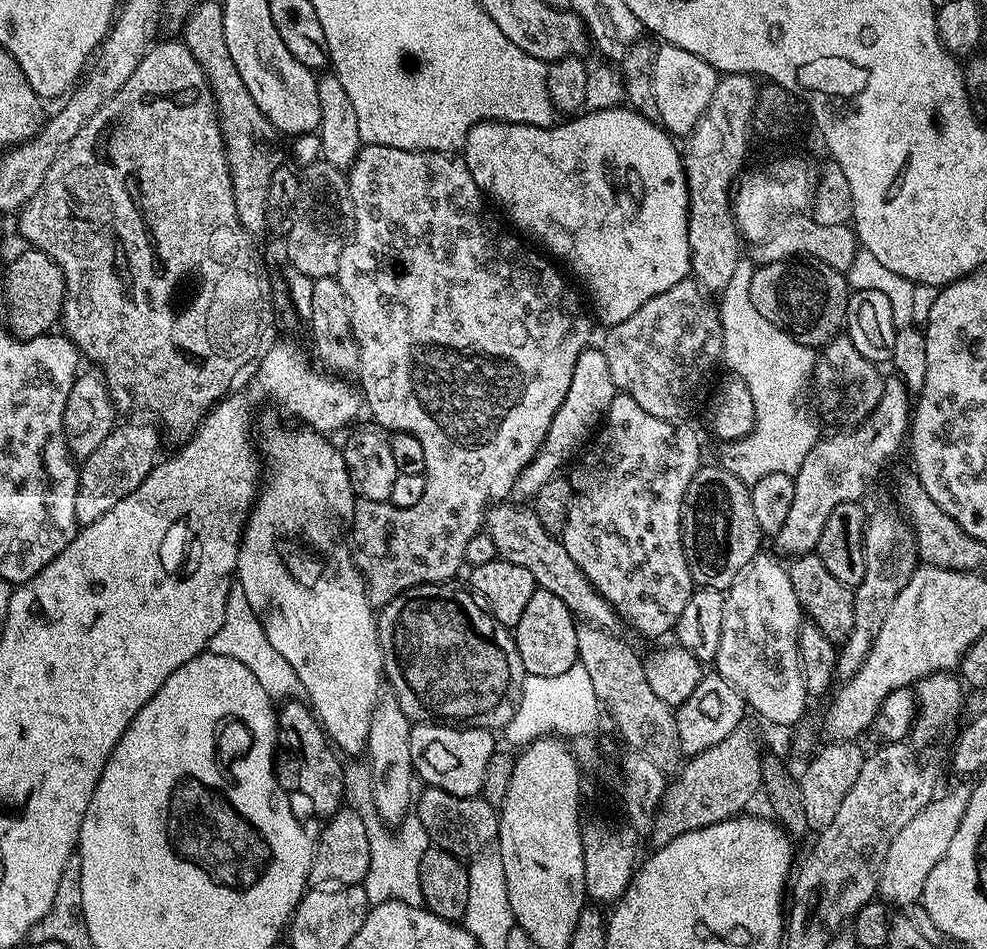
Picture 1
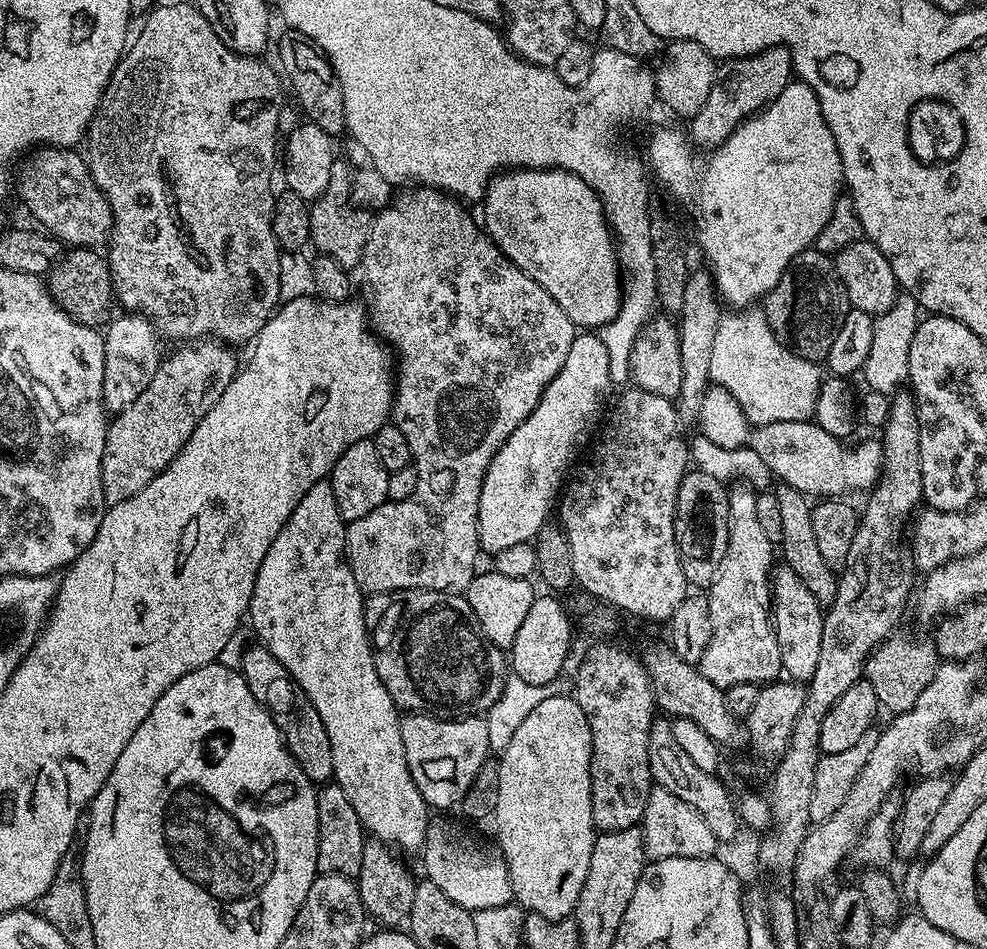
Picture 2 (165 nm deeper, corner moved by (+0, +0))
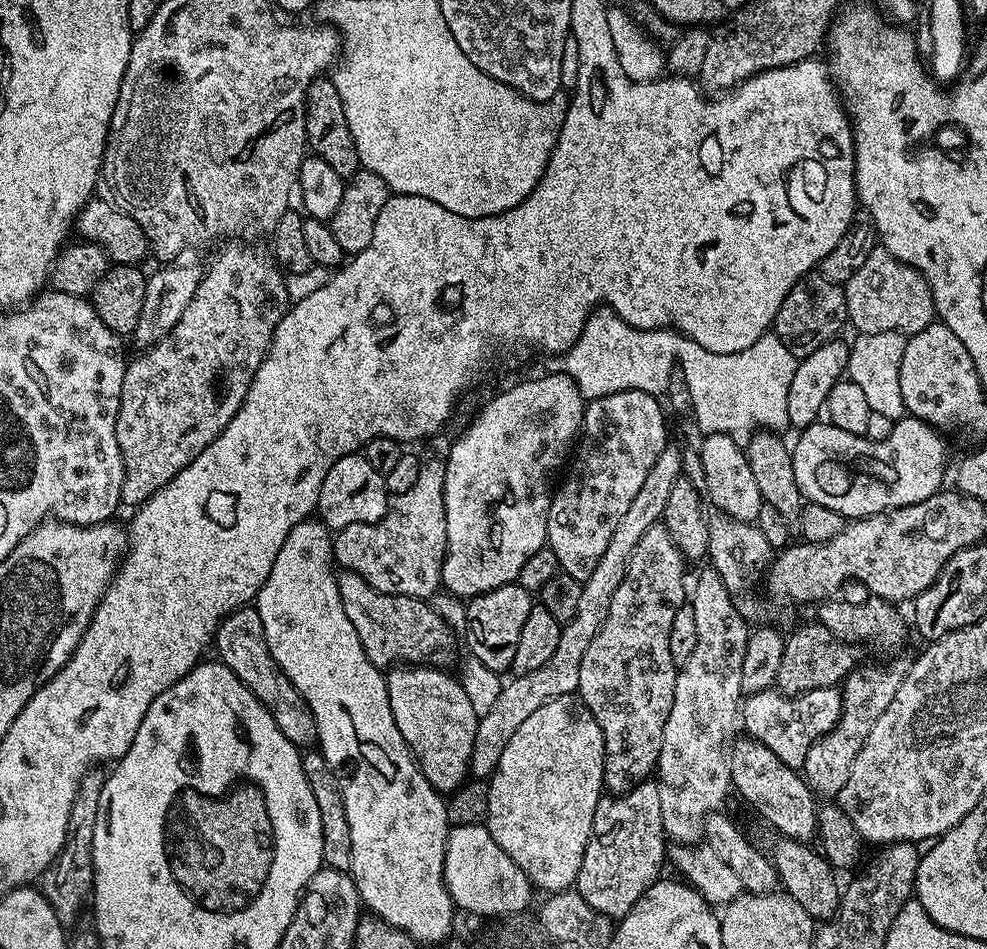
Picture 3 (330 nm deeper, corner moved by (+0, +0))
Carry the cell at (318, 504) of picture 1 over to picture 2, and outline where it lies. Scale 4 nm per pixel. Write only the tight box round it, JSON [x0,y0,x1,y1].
[247,479,430,852]

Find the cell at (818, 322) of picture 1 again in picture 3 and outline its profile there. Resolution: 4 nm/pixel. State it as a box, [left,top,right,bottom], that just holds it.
[774,274,847,358]

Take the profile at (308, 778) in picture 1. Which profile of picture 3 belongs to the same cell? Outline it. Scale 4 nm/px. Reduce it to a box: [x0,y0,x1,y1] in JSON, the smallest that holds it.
[214,607,317,750]

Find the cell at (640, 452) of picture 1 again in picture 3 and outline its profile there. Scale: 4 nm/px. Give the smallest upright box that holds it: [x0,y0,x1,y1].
[546,390,669,582]

